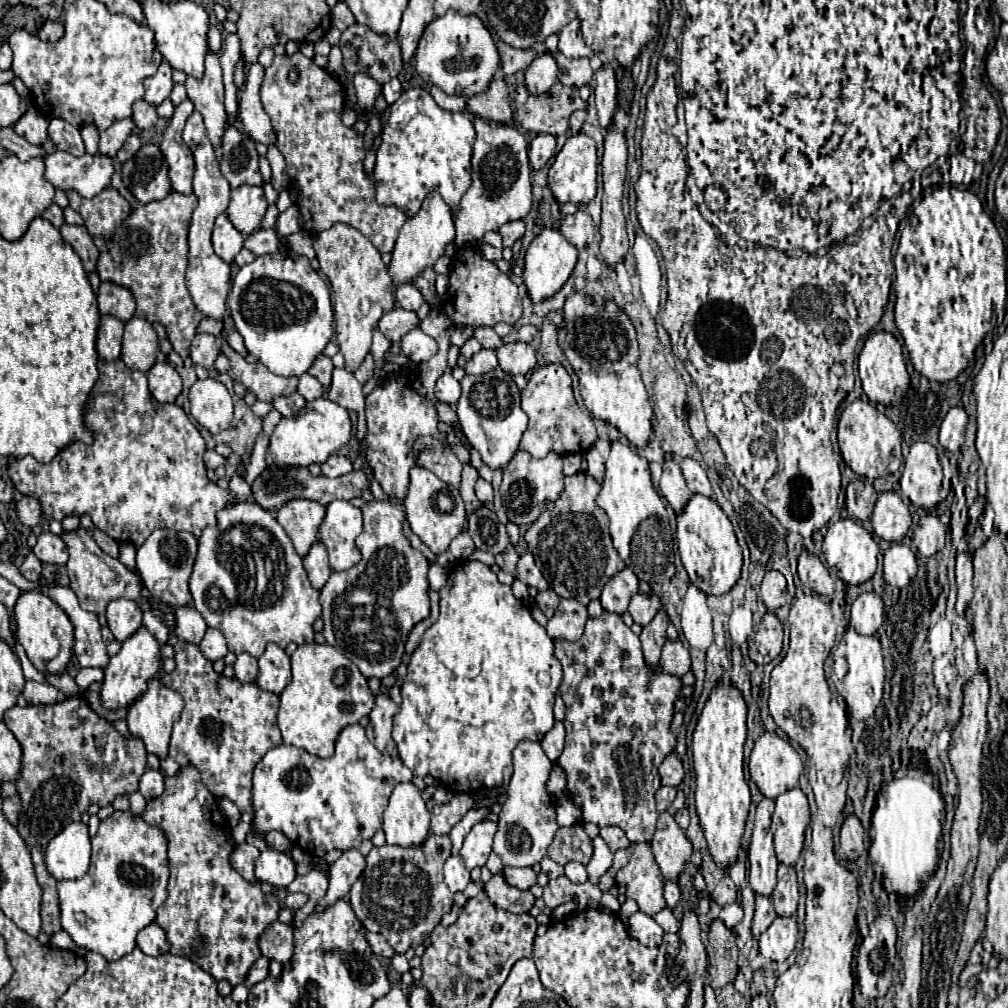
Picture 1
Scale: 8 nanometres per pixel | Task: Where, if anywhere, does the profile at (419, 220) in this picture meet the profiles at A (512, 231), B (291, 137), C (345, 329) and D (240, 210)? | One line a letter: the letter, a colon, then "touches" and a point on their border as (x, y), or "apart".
A: apart
B: touches (398, 234)
C: touches (391, 277)
D: apart

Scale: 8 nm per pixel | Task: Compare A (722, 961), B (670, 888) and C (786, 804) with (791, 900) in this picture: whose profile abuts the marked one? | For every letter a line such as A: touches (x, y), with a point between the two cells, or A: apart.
A: apart
B: apart
C: touches (786, 864)

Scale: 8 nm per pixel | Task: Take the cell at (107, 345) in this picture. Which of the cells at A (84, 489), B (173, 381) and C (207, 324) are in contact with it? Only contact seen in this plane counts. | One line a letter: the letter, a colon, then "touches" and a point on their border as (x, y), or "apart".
A: touches (109, 361)
B: apart
C: apart

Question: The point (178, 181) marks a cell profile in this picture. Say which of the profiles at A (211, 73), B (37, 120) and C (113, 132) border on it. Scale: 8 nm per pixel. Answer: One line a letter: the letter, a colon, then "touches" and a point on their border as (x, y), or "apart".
A: touches (192, 102)
B: apart
C: apart

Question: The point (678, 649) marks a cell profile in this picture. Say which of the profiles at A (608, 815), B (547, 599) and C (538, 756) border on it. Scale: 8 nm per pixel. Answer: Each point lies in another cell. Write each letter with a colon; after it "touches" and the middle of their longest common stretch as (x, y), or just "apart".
A: touches (668, 671)
B: apart
C: apart

